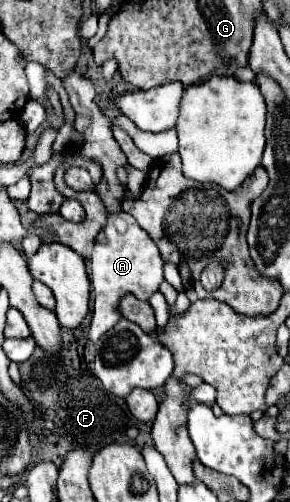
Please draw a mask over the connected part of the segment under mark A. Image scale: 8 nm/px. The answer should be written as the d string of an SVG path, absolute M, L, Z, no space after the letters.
M117 211L107 217L107 225L99 231L95 239L89 277L95 293L93 315L89 323L89 339L97 343L97 339L121 319L117 305L125 293L133 293L139 299L149 299L149 295L159 289L159 283L163 281L163 261L149 233L145 233L145 229L141 229L129 213Z

